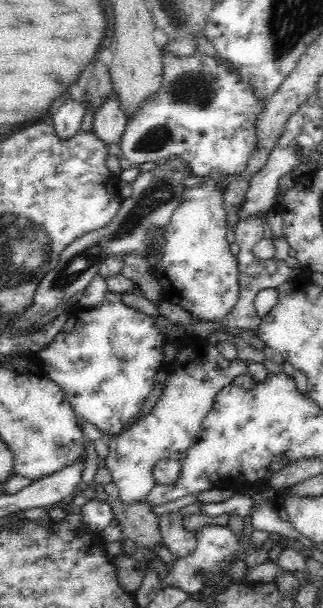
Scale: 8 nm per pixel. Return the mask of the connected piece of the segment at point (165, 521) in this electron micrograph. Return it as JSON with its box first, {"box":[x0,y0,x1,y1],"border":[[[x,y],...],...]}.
{"box":[159,513,196,559],"border":[[[164,513],[159,516],[161,535],[165,546],[176,559],[190,556],[196,550],[196,537],[182,526],[180,513]]]}

